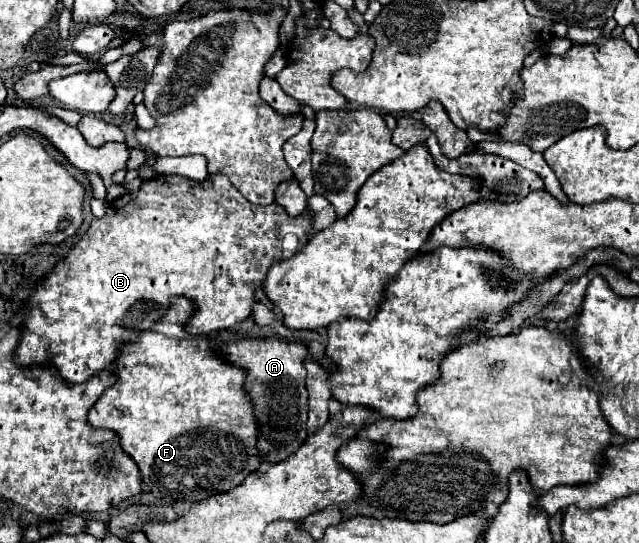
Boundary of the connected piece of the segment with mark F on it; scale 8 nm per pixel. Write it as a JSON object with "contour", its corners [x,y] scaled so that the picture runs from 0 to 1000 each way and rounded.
{"contour":[[[268,551],[268,565],[252,595],[186,646],[180,680],[186,702],[155,731],[139,761],[139,779],[146,786],[186,797],[192,831],[214,849],[224,890],[233,897],[239,915],[271,934],[280,926],[302,930],[330,912],[352,908],[380,890],[380,882],[408,856],[402,827],[405,783],[390,724],[383,720],[387,683],[349,661],[340,646],[343,635],[327,624],[327,617],[299,617],[293,610],[293,591],[302,576],[305,558],[299,551]]]}

